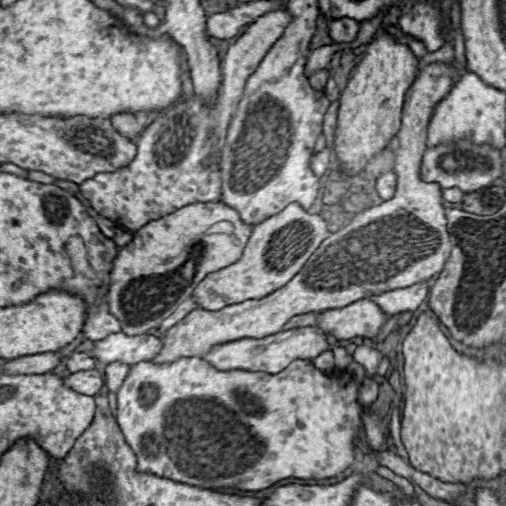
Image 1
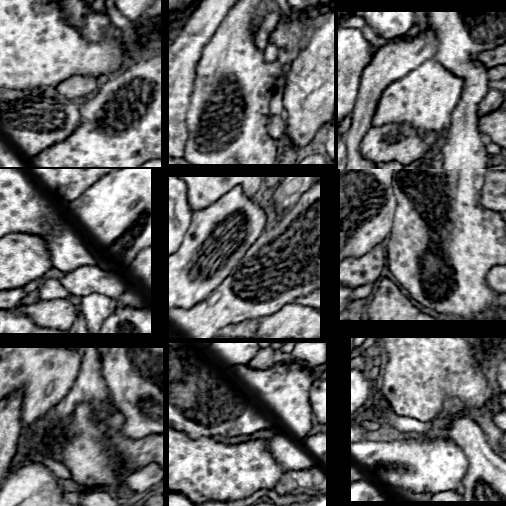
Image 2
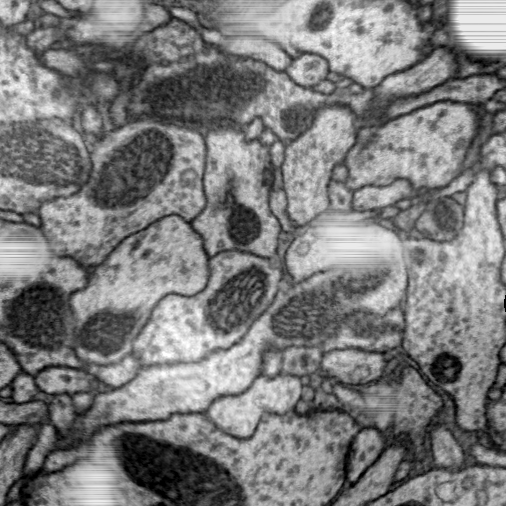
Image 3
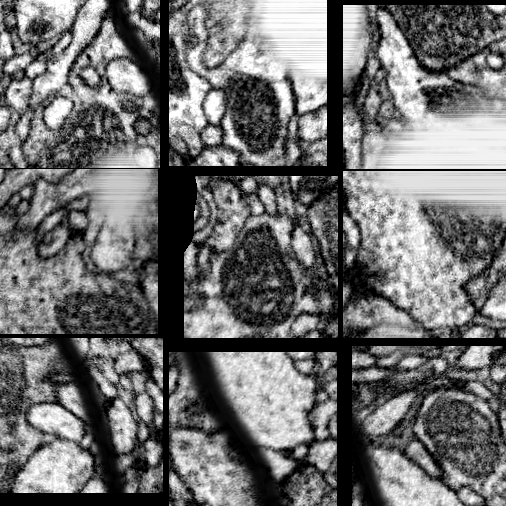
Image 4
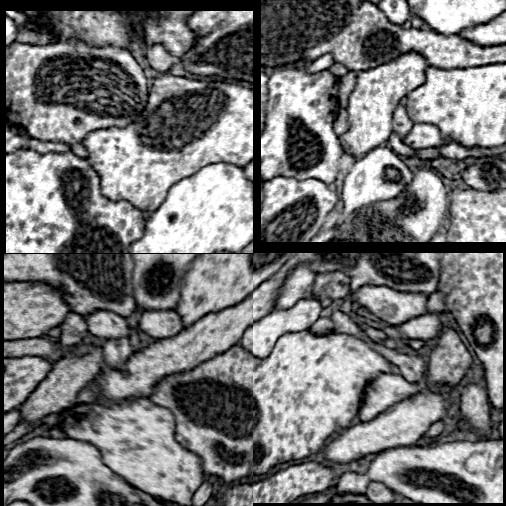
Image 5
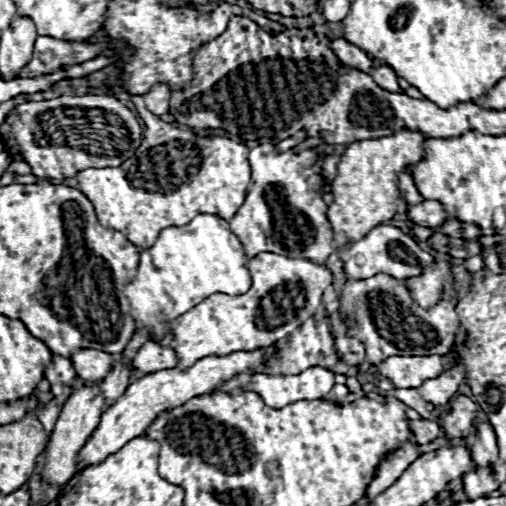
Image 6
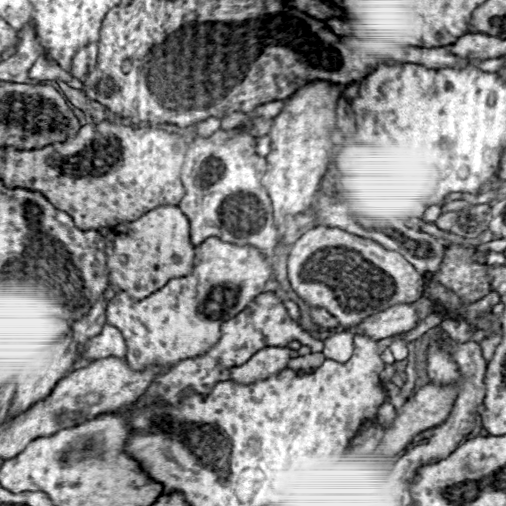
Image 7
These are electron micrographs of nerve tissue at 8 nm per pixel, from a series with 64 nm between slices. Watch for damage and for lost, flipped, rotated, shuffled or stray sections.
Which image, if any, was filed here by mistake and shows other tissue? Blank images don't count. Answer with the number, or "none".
4

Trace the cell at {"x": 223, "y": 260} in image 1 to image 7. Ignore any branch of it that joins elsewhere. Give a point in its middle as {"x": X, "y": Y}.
{"x": 140, "y": 255}

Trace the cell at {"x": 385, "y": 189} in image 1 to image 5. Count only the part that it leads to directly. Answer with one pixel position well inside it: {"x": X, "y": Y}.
{"x": 402, "y": 124}

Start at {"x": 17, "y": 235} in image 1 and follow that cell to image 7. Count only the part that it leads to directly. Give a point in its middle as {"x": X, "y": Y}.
{"x": 22, "y": 251}

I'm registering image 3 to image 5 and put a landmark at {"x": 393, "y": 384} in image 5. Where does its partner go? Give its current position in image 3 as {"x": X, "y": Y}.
{"x": 372, "y": 440}

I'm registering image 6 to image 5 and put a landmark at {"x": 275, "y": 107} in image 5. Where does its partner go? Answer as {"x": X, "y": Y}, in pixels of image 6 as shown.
{"x": 255, "y": 178}

